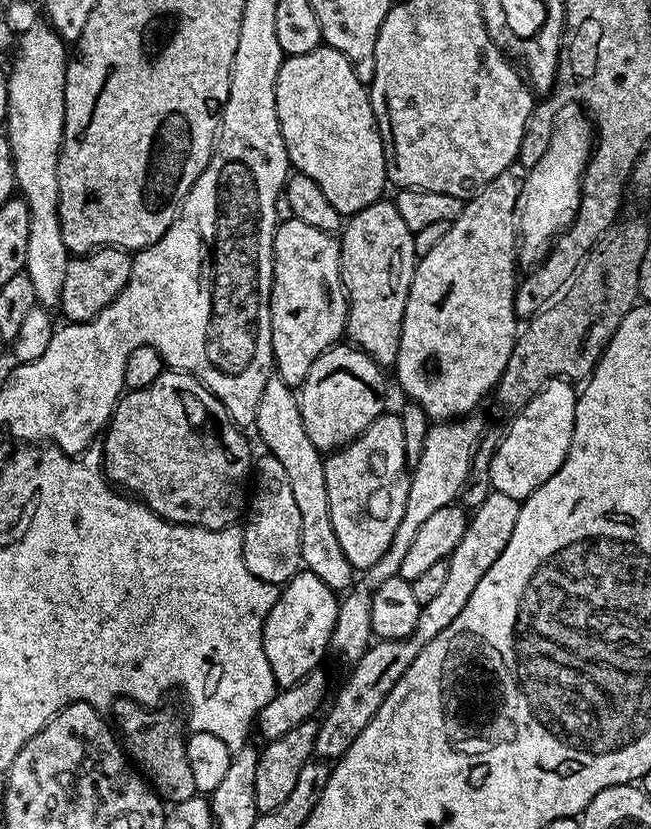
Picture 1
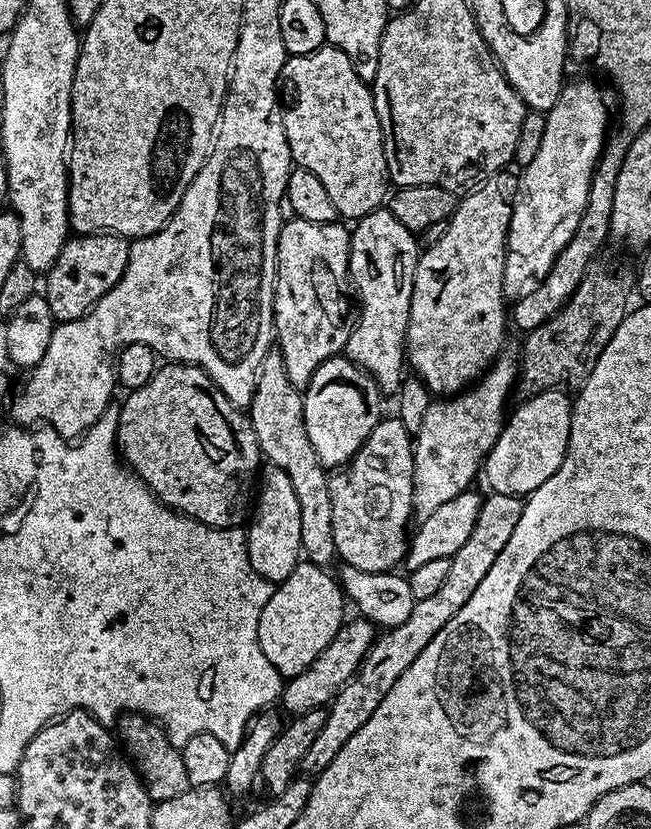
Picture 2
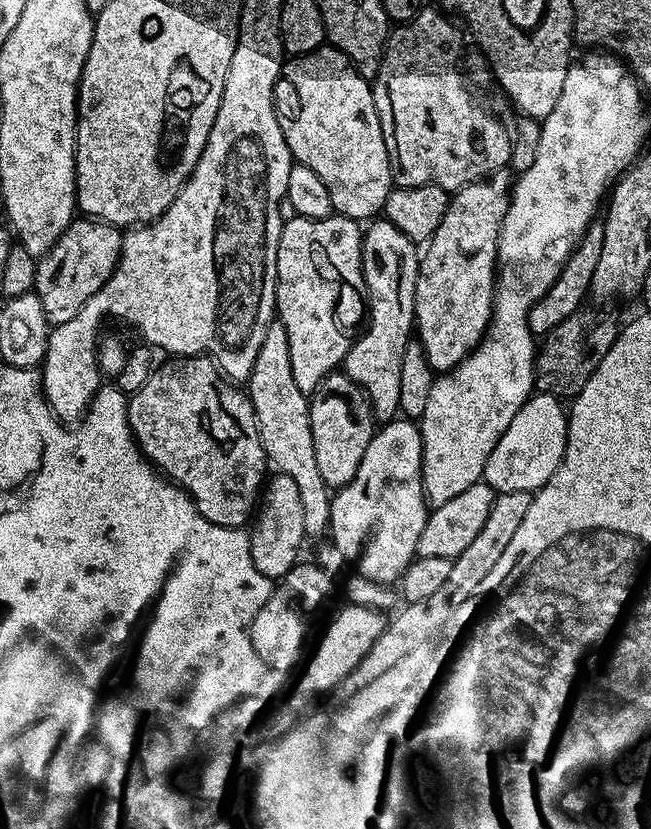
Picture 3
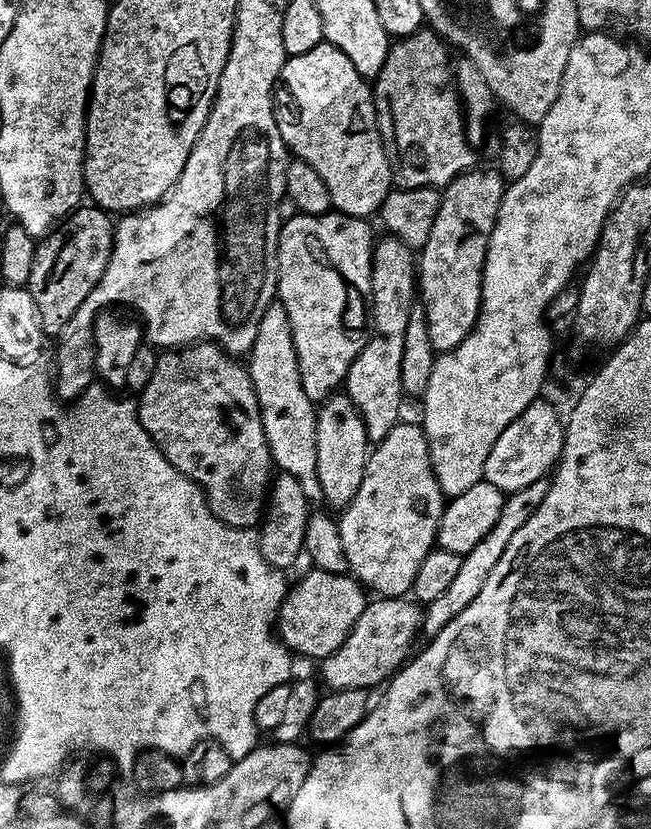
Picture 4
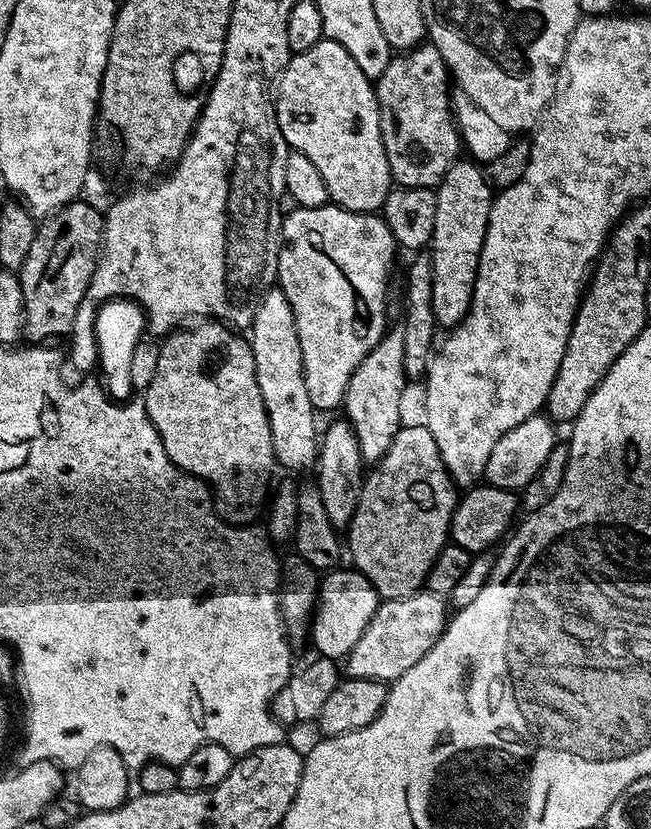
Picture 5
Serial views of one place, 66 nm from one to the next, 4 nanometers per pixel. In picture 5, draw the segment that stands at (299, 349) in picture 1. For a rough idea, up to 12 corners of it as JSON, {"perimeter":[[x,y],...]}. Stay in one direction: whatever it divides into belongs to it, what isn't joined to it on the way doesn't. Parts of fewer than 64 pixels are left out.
{"perimeter":[[331,202],[280,226],[313,408],[389,327],[398,245]]}

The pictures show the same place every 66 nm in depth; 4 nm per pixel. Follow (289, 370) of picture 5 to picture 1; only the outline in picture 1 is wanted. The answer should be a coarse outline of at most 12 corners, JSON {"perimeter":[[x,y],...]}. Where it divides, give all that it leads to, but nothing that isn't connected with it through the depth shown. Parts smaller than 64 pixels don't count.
{"perimeter":[[269,376],[254,431],[282,462],[301,518],[301,565],[354,583],[330,522],[322,453],[294,389]]}

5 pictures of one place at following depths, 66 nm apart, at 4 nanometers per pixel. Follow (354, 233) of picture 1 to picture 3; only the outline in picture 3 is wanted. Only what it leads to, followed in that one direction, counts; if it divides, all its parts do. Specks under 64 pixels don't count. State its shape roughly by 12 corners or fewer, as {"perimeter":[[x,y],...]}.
{"perimeter":[[363,229],[366,327],[342,370],[380,422],[397,419],[414,332],[417,245]]}

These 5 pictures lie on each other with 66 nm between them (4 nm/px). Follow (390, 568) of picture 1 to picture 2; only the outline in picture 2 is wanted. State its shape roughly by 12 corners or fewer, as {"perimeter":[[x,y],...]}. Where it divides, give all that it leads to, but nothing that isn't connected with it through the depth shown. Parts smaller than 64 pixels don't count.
{"perimeter":[[517,357],[433,399],[412,445],[412,514],[473,487],[504,429]]}

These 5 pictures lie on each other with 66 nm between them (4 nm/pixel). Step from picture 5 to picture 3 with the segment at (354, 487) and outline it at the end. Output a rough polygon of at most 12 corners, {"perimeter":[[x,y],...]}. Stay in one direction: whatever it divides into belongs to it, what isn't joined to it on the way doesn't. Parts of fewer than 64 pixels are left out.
{"perimeter":[[343,370],[322,378],[308,409],[328,489],[358,474],[378,427]]}

